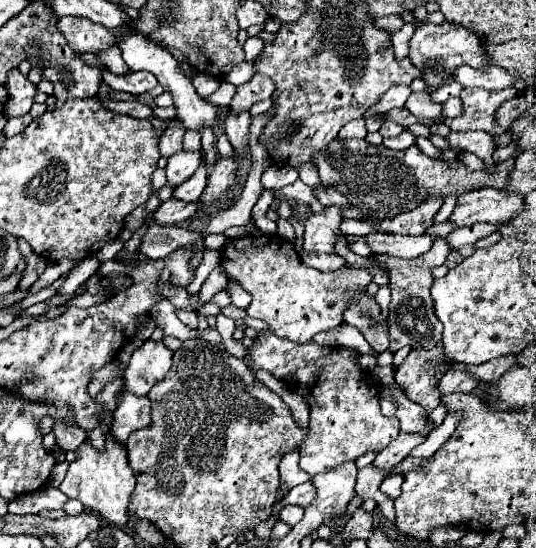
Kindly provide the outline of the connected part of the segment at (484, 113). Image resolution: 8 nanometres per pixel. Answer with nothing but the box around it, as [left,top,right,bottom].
[444,89,516,135]

